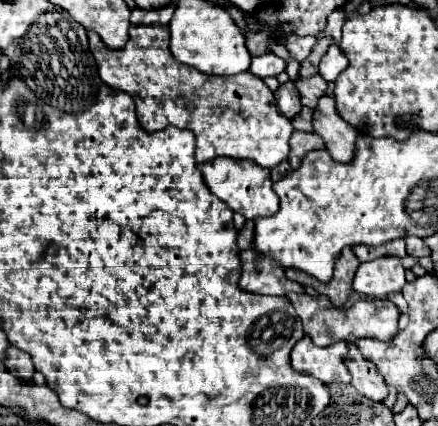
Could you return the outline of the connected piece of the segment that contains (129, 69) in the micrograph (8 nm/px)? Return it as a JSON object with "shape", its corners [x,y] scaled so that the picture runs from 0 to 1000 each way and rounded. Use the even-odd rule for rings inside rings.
{"shape":[[[299,59],[295,82],[290,106],[258,120],[231,101],[217,73],[199,73],[203,115],[221,143],[235,195],[304,228],[313,279],[336,312],[368,308],[381,289],[409,303],[436,303],[454,336],[450,383],[473,383],[491,369],[532,369],[573,373],[596,392],[623,397],[660,364],[669,298],[678,308],[715,308],[715,256],[692,251],[669,284],[637,270],[619,209],[587,176],[559,167],[532,181],[495,181],[409,148],[386,120],[381,63]]]}

